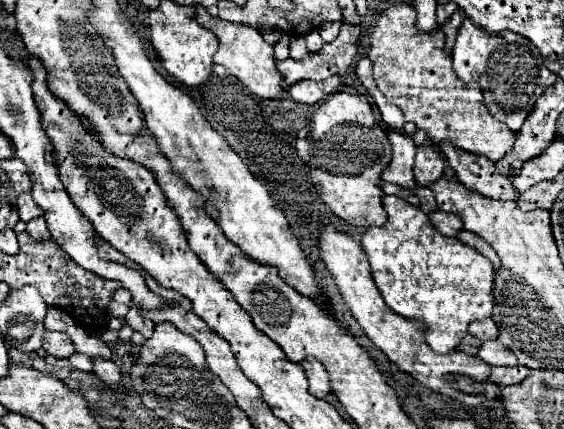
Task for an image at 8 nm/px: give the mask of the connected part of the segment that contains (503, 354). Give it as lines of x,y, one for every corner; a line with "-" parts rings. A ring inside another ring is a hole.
484,341
478,351
478,357
482,361
488,361
490,365
518,365
516,355
500,341

